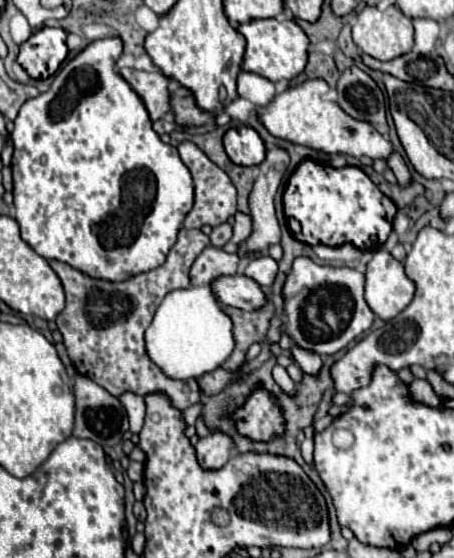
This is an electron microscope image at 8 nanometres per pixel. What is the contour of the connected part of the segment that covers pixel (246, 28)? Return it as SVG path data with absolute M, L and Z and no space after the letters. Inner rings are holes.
M253 19L249 23L241 23L237 27L237 31L243 33L243 37L247 39L247 49L245 49L245 57L243 57L243 65L241 65L243 71L257 73L257 75L277 83L281 79L291 79L305 69L309 37L295 21L291 21L291 19L283 19L283 21Z

